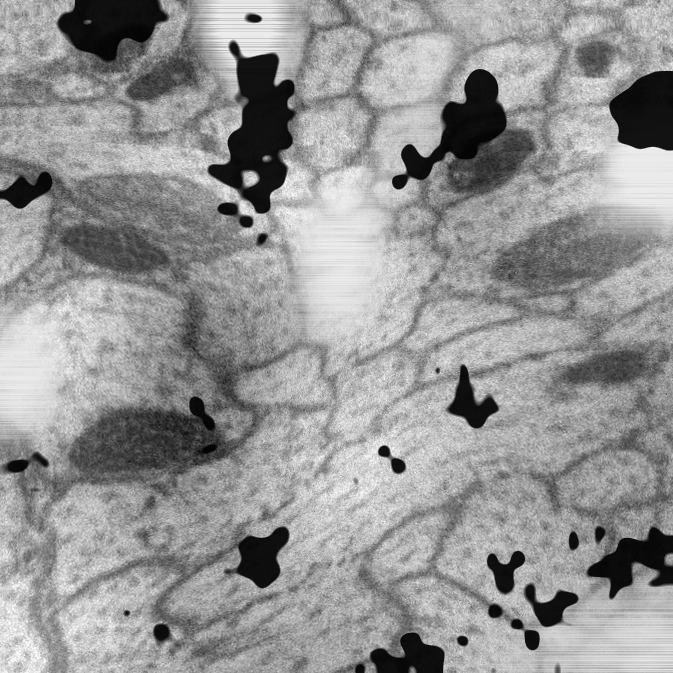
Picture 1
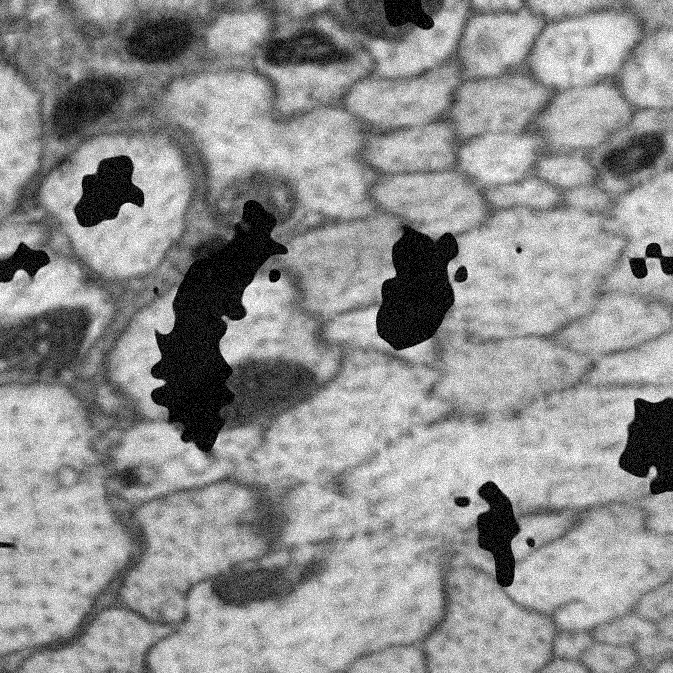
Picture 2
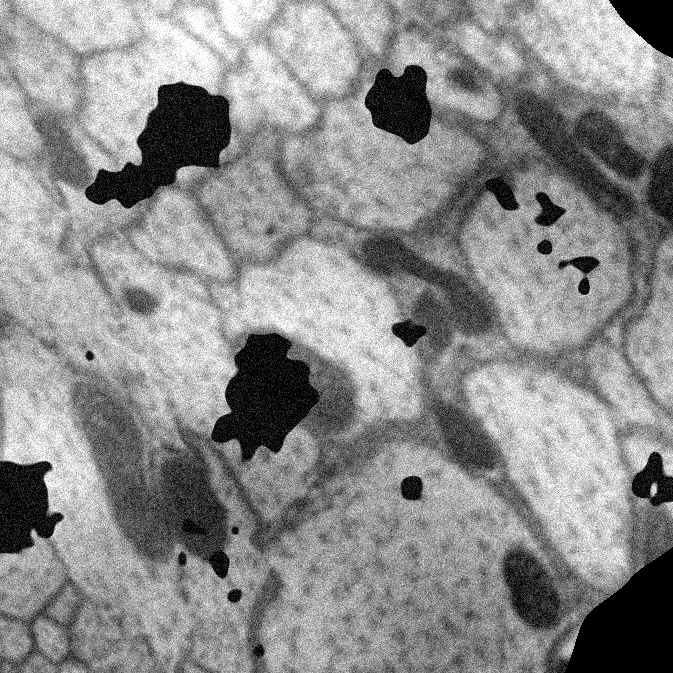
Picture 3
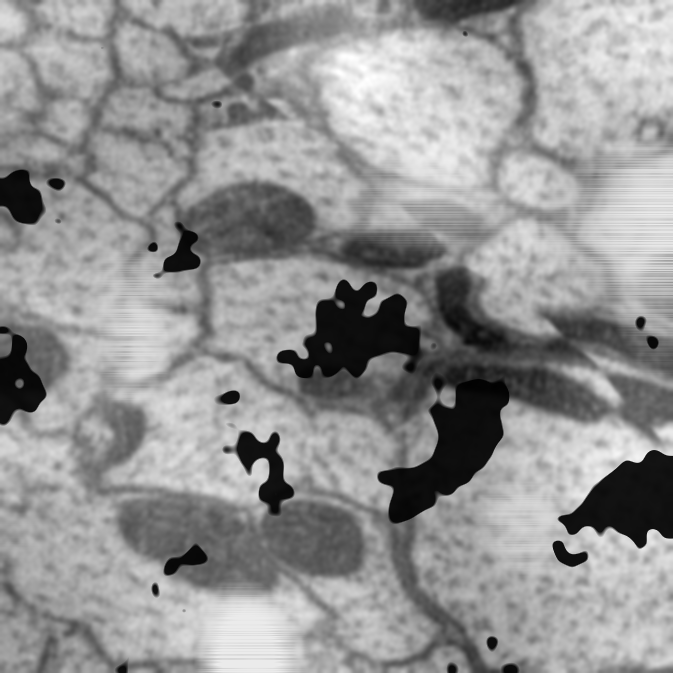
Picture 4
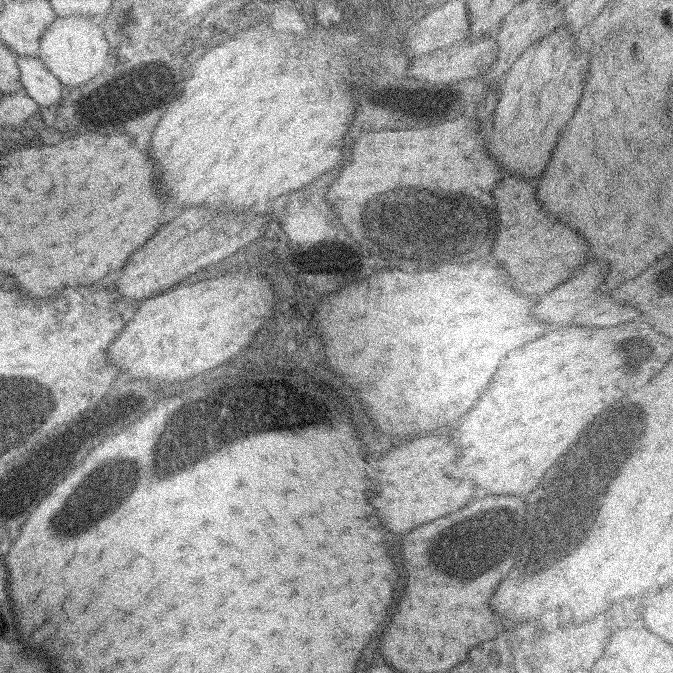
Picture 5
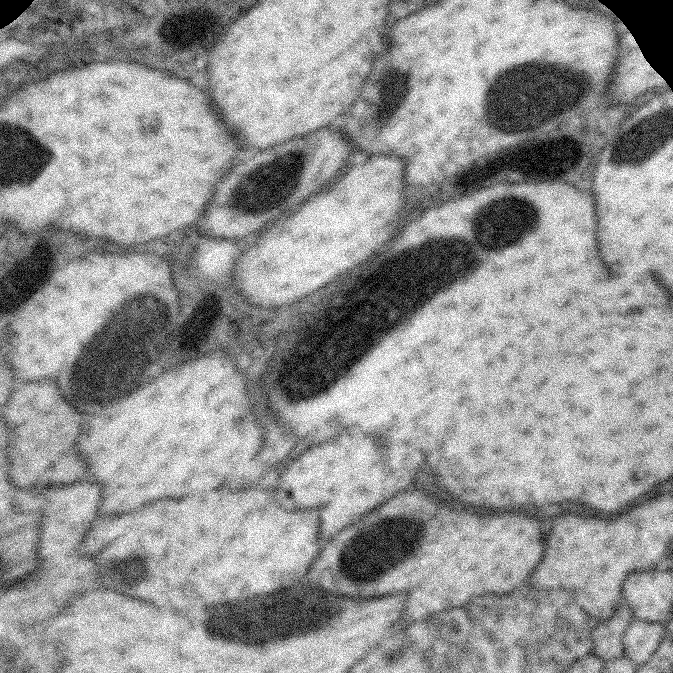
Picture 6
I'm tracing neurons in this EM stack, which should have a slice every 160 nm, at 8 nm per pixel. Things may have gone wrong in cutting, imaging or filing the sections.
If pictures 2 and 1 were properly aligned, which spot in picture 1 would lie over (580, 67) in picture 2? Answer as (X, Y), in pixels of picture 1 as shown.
(441, 76)

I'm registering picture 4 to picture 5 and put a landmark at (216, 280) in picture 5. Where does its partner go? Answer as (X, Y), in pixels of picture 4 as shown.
(458, 230)

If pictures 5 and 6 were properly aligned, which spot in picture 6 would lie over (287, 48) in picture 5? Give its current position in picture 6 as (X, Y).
(81, 117)

